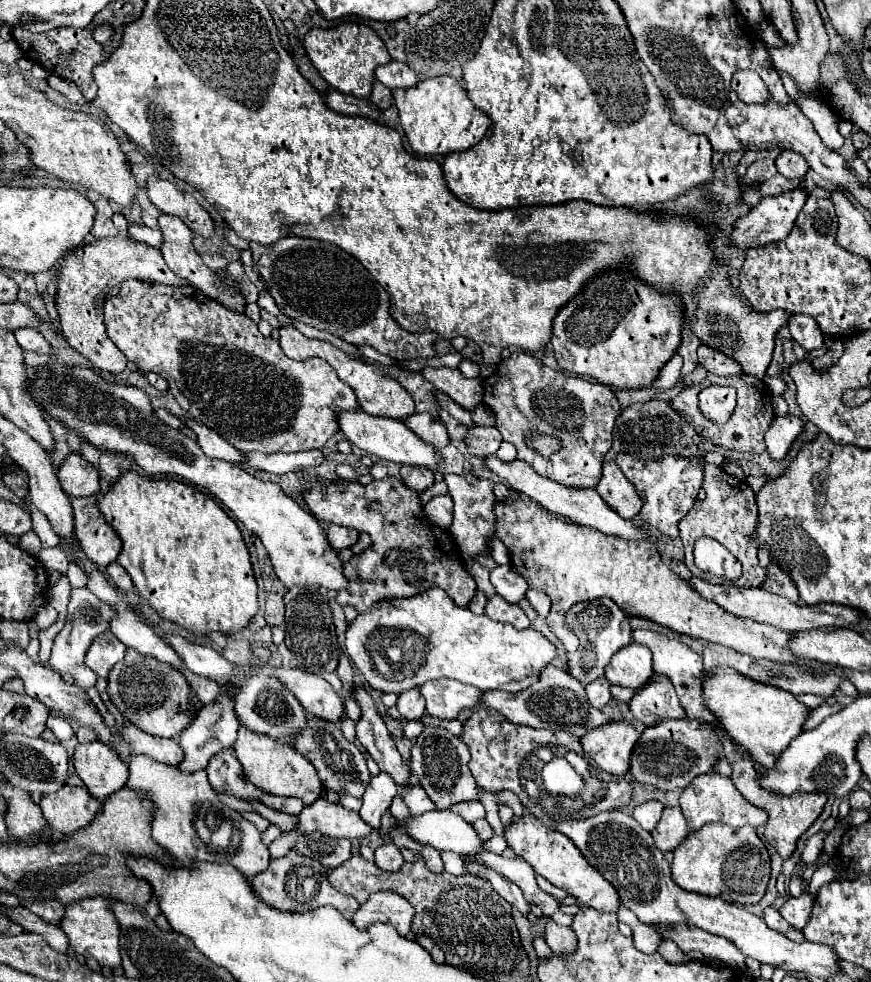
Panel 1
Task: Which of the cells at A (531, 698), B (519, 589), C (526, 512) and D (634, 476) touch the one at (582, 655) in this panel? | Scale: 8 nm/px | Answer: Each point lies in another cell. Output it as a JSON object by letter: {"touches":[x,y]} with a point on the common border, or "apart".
{"A":{"touches":[575,678]},"B":"apart","C":{"touches":[590,600]},"D":"apart"}

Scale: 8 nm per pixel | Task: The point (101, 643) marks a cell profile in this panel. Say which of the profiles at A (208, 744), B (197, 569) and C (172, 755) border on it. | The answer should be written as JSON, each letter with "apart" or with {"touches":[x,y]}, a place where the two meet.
{"A":"apart","B":"apart","C":"apart"}

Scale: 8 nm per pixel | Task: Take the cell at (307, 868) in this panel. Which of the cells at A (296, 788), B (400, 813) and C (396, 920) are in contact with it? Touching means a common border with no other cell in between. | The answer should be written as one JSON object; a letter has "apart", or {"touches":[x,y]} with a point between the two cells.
{"A":"apart","B":"apart","C":{"touches":[354,913]}}

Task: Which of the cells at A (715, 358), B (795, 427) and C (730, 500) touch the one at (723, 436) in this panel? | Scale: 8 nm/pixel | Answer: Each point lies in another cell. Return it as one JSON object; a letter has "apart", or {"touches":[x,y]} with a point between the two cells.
{"A":{"touches":[725,376]},"B":{"touches":[765,432]},"C":"apart"}

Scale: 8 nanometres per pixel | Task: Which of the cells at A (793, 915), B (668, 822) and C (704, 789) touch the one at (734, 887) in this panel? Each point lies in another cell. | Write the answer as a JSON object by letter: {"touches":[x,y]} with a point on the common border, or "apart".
{"A":"apart","B":{"touches":[682,840]},"C":{"touches":[723,823]}}

